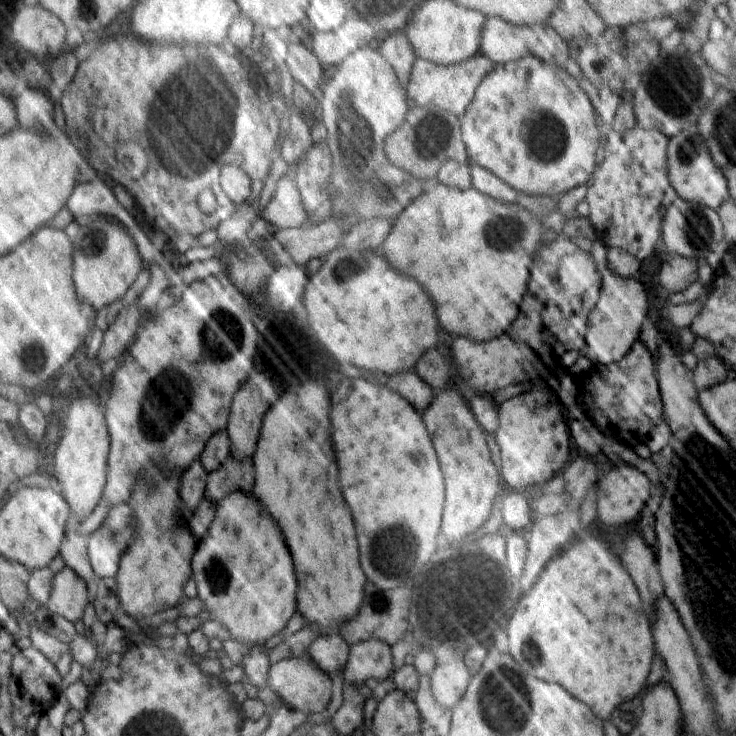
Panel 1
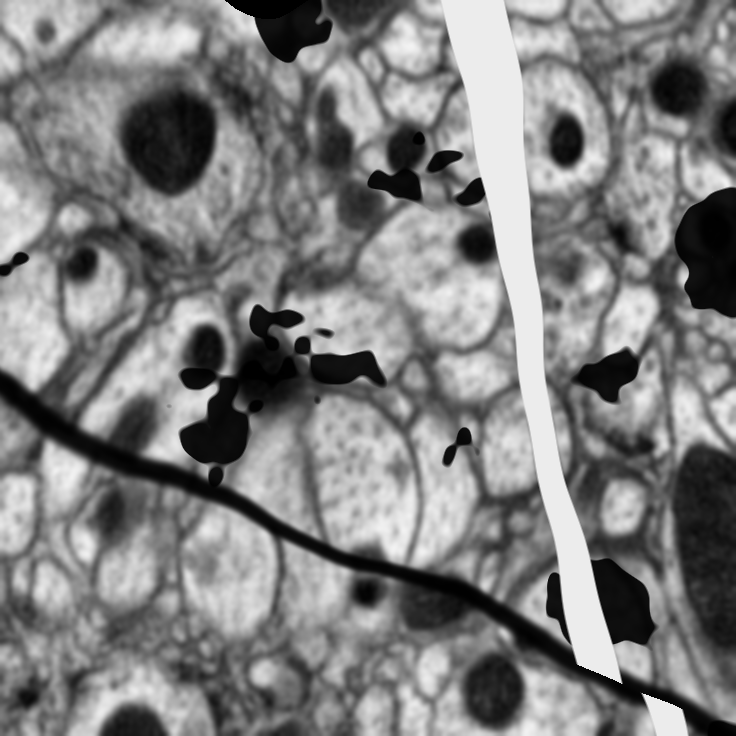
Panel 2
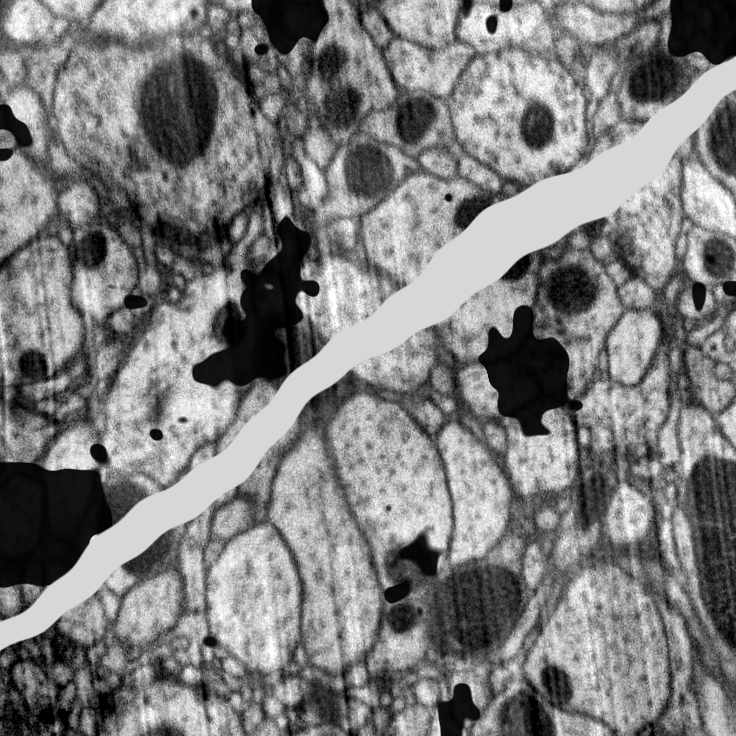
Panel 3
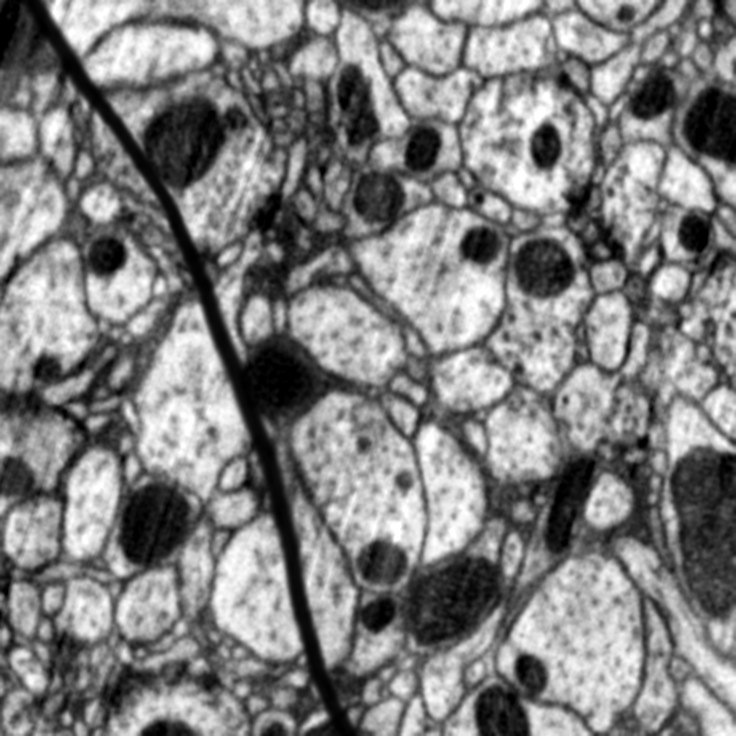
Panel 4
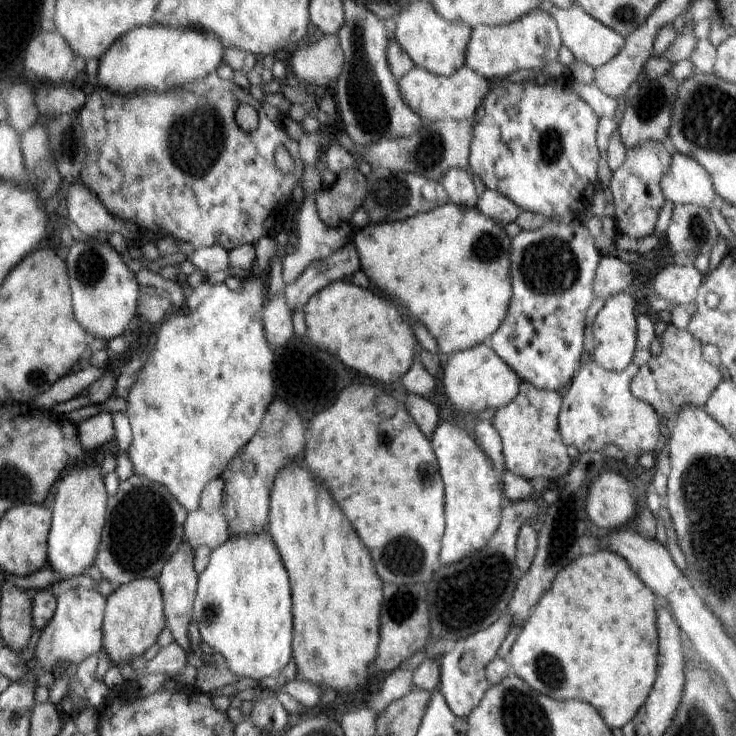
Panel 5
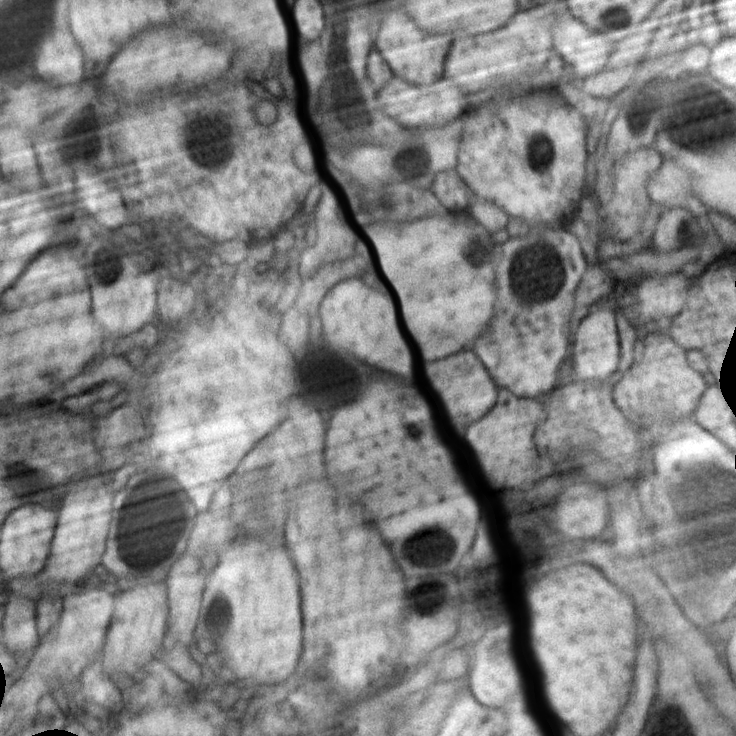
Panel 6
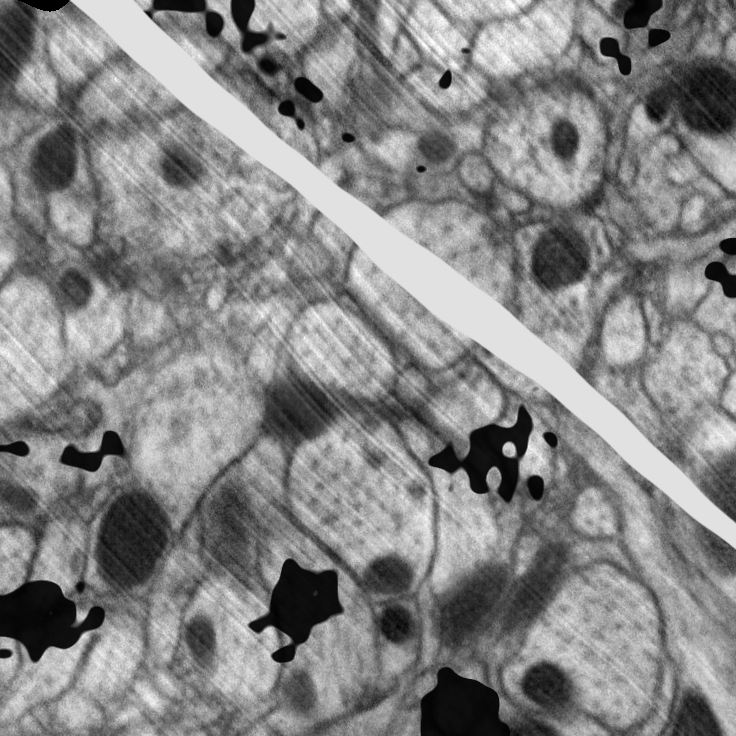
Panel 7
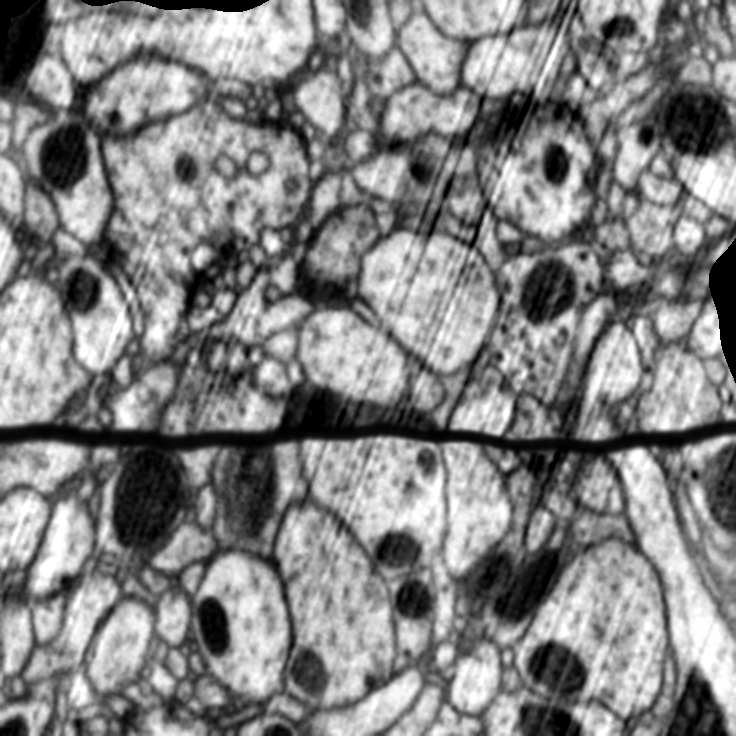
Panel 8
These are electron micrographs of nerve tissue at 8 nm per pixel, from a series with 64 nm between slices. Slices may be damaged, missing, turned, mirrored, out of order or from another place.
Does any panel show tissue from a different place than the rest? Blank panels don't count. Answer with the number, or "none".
none

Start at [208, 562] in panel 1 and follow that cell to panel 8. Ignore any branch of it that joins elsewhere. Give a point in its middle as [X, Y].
[241, 620]

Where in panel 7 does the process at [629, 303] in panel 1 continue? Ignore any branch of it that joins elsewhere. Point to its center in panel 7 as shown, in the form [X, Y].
[623, 341]

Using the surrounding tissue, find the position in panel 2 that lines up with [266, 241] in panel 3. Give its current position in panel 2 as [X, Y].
[251, 268]

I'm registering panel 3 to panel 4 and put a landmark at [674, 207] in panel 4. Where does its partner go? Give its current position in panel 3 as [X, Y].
[698, 229]

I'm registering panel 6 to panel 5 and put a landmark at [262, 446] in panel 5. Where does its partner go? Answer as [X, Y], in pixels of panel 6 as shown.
[278, 440]

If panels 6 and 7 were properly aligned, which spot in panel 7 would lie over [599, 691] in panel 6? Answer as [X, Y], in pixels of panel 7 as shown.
[626, 683]

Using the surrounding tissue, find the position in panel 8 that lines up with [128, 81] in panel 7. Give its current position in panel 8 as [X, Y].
[141, 75]

